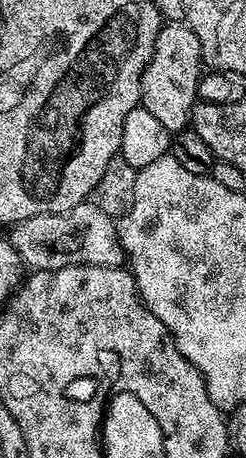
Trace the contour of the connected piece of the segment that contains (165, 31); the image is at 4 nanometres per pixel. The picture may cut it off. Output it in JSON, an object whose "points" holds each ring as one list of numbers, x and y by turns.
{"points":[[187,23,161,24,152,58,140,80,140,105,150,111,170,135,189,128,192,111,198,104,196,92,200,89,200,72,205,69,202,47,191,27]]}

